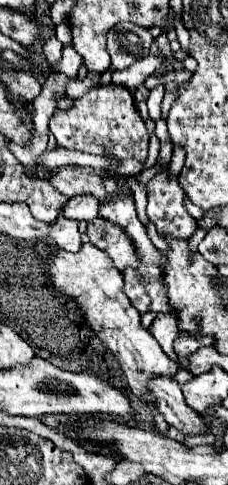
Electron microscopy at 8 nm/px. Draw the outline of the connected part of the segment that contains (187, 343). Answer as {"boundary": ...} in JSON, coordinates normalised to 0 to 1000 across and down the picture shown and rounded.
{"boundary":[[[789,687],[781,699],[763,703],[763,724],[781,728],[781,736],[798,740],[798,748],[816,744],[816,732],[825,728],[851,728],[860,720],[877,715],[904,715],[904,711],[930,711],[930,695],[833,695],[816,687]]]}

